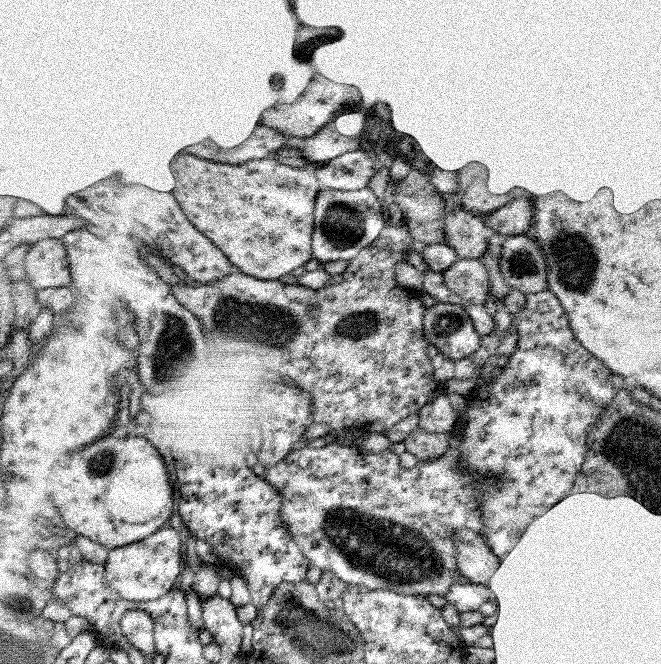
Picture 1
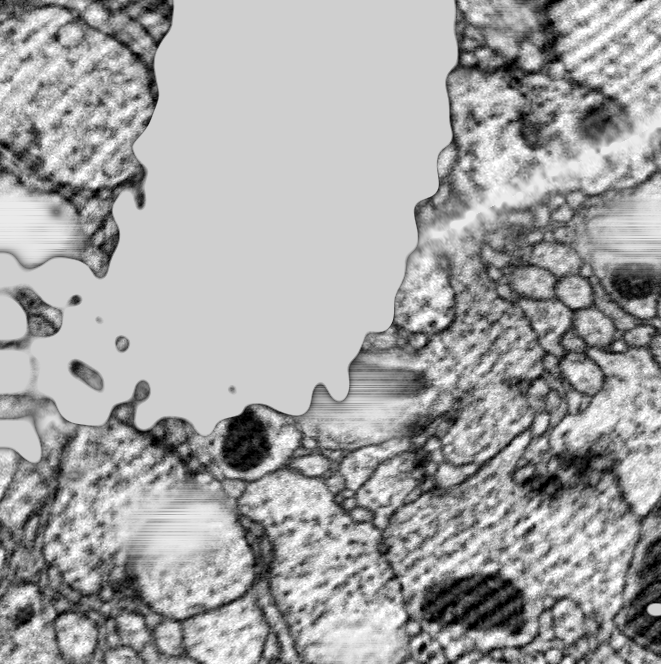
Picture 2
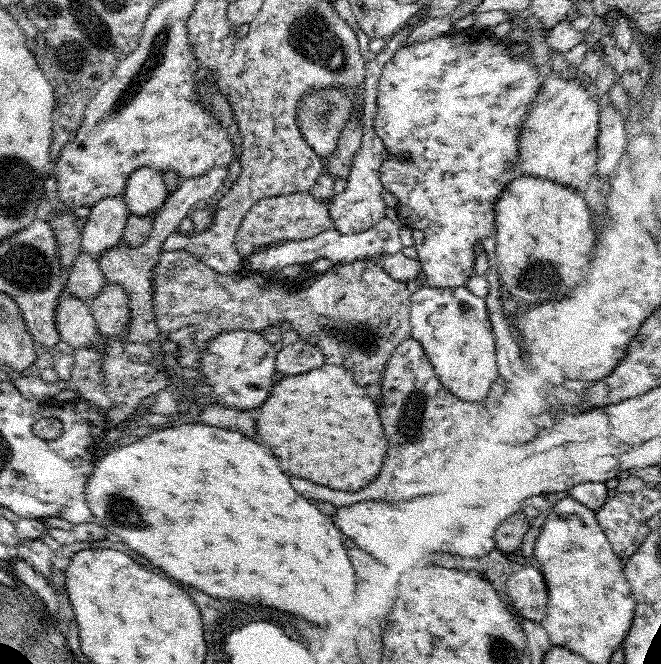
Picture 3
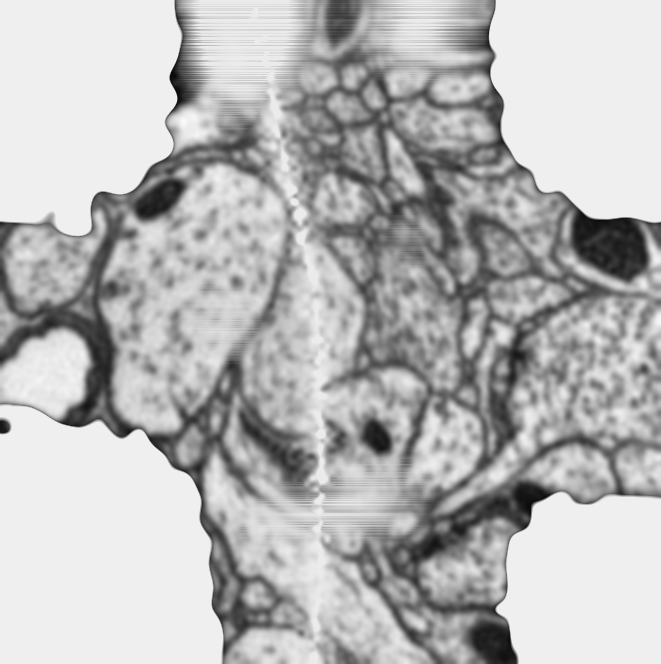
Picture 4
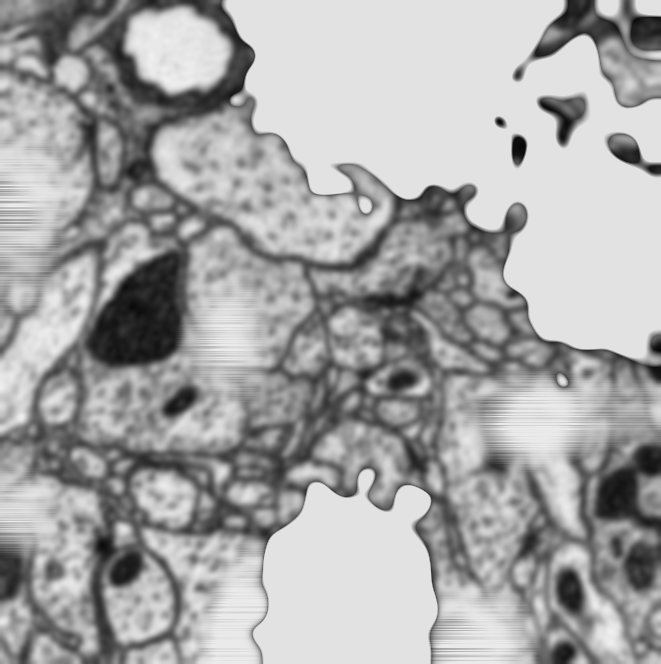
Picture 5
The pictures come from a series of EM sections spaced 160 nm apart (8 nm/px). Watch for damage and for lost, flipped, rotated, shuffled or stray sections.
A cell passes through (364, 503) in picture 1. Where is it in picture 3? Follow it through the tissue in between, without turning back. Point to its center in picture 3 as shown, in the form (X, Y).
(295, 39)

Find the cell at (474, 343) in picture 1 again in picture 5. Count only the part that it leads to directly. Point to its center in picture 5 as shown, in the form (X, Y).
(561, 486)

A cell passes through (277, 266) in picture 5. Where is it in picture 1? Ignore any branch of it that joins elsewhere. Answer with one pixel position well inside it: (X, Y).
(257, 218)

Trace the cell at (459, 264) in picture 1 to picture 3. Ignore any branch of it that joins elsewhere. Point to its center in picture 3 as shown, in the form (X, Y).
(103, 230)

